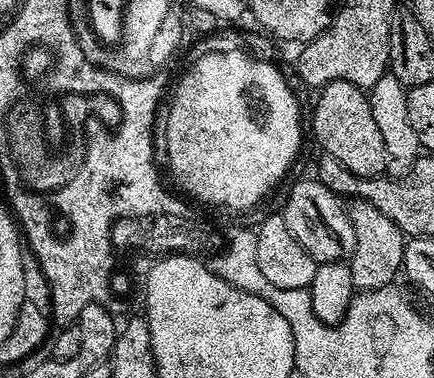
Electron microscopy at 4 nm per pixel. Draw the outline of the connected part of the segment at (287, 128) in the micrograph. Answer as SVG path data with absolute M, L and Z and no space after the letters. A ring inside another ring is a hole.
M241 49L231 52L207 51L203 53L203 56L201 56L195 65L189 68L180 79L167 113L167 121L165 123L165 147L167 149L169 169L176 183L184 190L181 191L188 198L193 197L201 203L225 207L227 209L247 209L257 204L284 177L296 159L301 147L301 111L299 109L299 101L282 73L273 65L275 64L268 60L255 59L251 57L249 53ZM249 94L257 95L261 103L261 122L253 115Z

